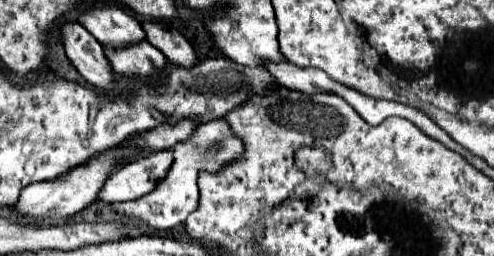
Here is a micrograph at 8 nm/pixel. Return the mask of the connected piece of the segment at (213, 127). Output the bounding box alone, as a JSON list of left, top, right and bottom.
[111,120,243,230]

